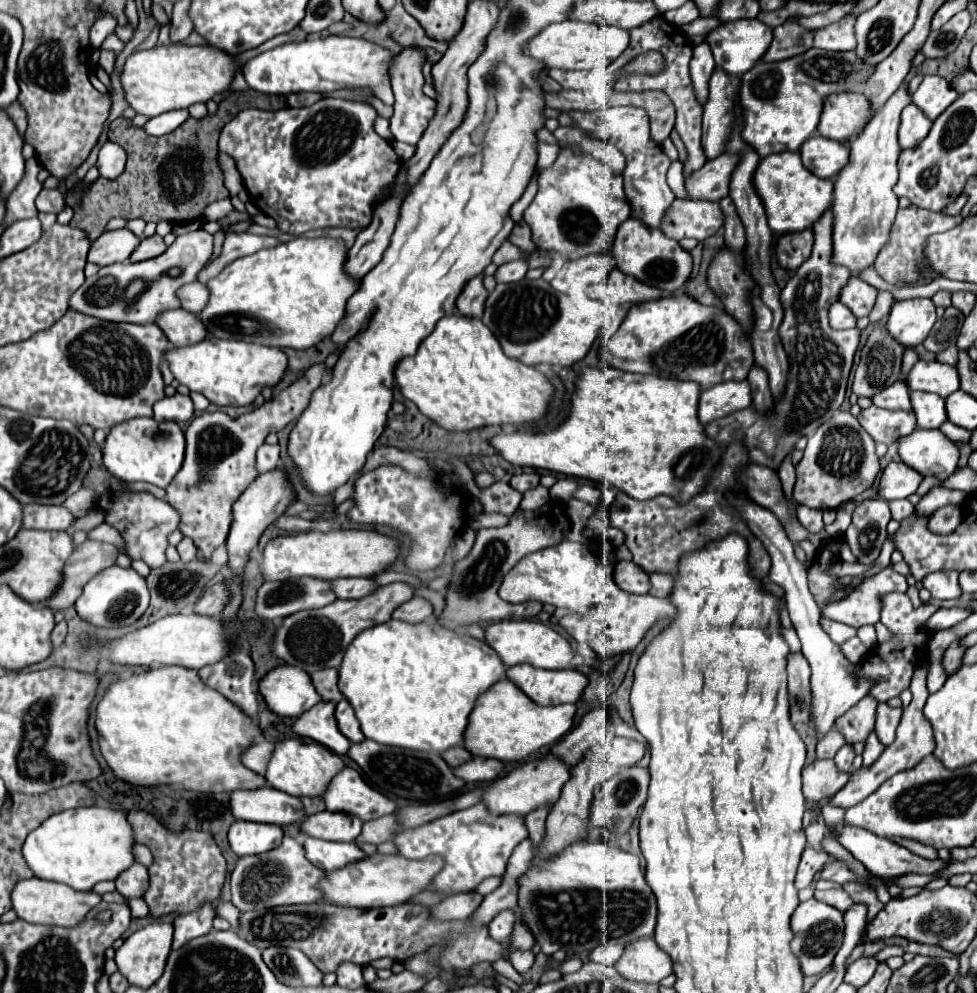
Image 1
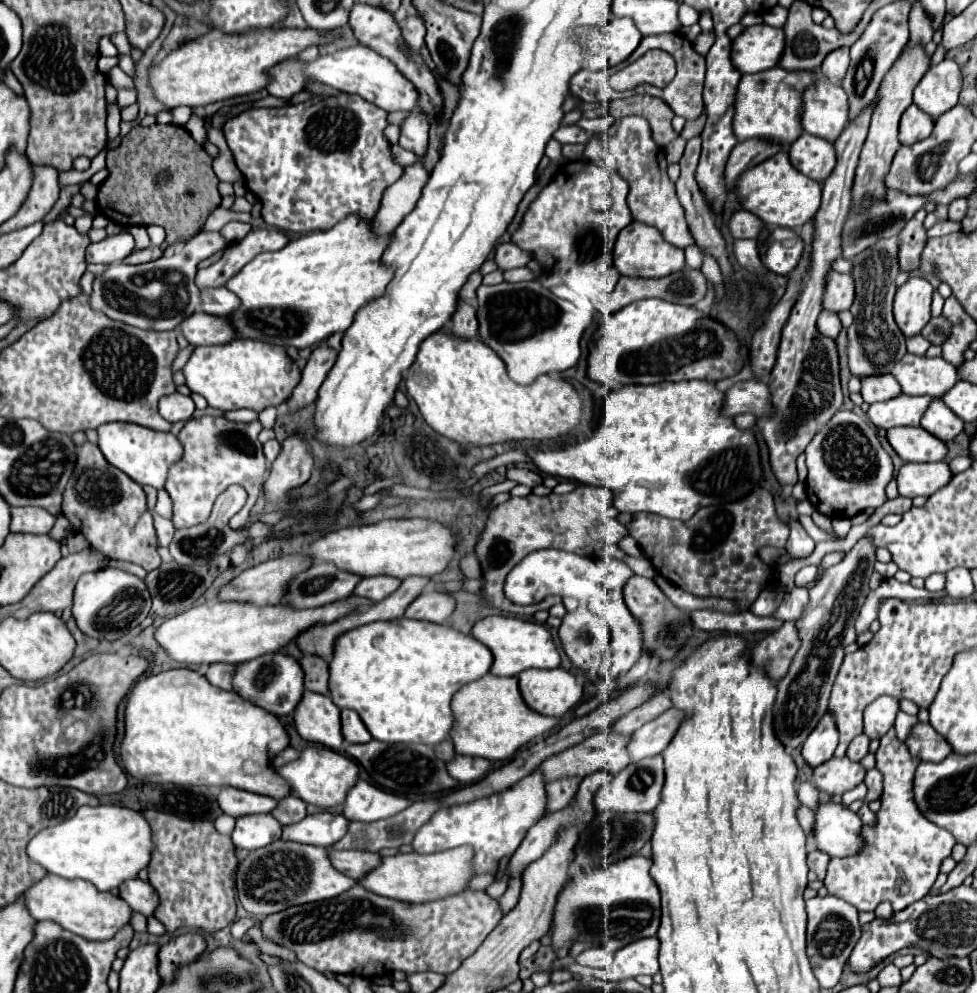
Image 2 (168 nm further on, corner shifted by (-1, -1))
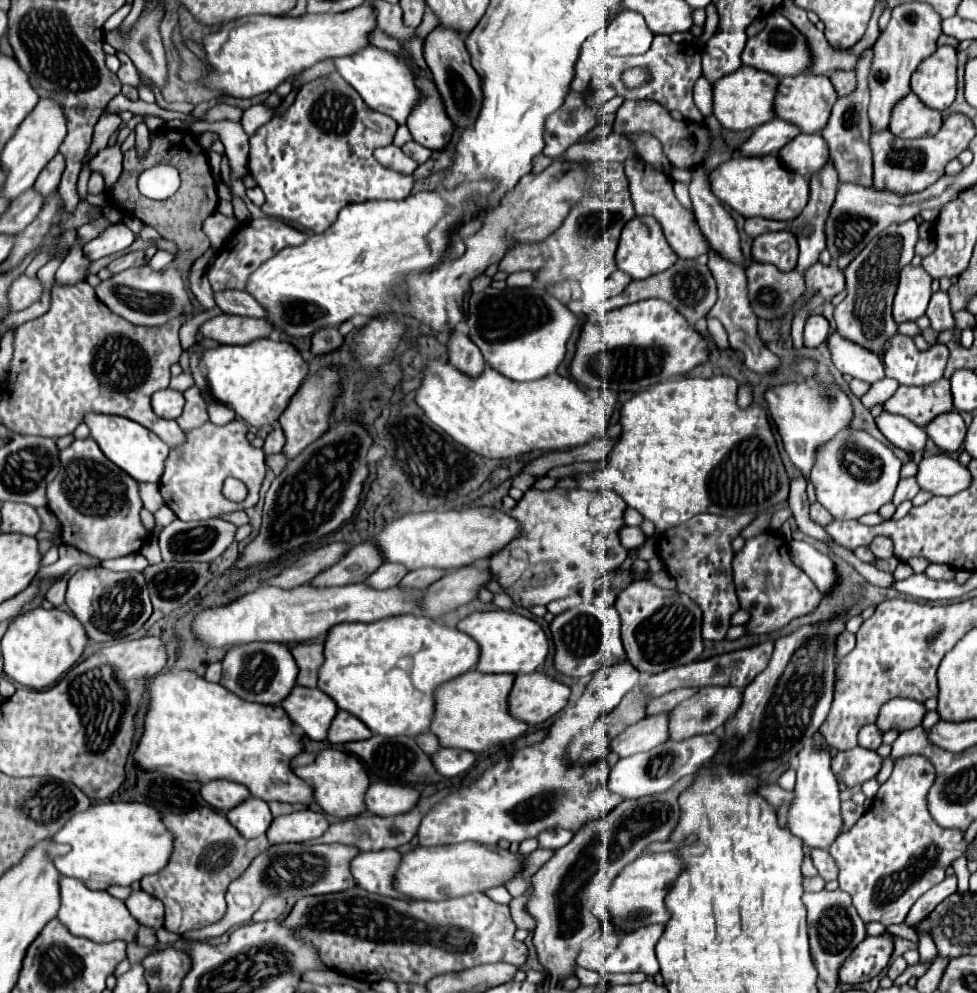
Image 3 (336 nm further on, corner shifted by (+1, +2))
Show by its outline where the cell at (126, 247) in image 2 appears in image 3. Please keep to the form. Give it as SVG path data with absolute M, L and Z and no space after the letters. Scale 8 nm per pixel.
M116 223L116 225L106 227L96 239L86 243L84 245L84 253L90 259L100 259L100 257L106 257L106 255L122 253L132 243L134 243L134 233L126 225Z

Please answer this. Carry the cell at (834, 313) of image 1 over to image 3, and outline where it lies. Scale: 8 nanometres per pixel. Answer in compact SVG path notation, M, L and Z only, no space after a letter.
M812 315L806 319L804 325L804 345L806 347L818 347L820 343L826 341L830 333L830 325L822 315Z

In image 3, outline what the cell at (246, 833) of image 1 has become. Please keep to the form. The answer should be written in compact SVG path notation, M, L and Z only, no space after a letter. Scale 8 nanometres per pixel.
M256 797L246 799L246 803L240 803L238 807L232 807L226 817L246 839L264 835L272 823L272 813L268 809L268 803Z

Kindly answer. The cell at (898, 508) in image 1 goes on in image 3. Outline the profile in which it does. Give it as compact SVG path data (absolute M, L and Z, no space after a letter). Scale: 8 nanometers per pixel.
M906 477L906 479L900 479L898 489L896 489L896 495L894 495L894 505L900 505L902 501L912 499L918 491L920 491L920 487L918 487L916 477Z

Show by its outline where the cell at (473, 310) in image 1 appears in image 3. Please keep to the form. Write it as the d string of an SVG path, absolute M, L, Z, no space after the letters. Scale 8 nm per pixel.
M456 331L448 343L448 359L450 365L454 365L458 371L470 377L478 377L486 369L486 363L478 347L470 341L468 335L460 331Z

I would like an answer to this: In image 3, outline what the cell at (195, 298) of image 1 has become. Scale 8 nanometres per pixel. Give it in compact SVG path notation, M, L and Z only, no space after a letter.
M222 291L222 293L216 293L214 299L224 313L244 315L244 317L266 317L266 311L262 311L262 305L246 291Z

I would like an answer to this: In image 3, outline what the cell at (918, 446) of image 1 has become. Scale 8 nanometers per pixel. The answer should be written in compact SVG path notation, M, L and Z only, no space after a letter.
M882 411L876 417L876 425L892 445L896 445L904 451L920 451L928 437L926 431L922 427L918 427L916 423L910 423L910 419L888 413L888 411Z

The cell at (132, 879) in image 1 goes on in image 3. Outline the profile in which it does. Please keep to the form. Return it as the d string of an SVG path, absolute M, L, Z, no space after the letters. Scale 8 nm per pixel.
M132 891L132 895L126 899L126 907L144 927L160 929L164 925L164 905L144 891Z

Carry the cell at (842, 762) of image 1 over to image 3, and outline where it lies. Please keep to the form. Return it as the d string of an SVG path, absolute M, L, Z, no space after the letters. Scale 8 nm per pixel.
M866 725L858 733L858 745L866 749L878 749L882 745L882 731L878 731L878 725Z

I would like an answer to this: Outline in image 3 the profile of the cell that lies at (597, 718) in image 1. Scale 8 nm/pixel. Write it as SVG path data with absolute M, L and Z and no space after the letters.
M684 687L684 689L678 689L678 691L670 691L658 699L654 699L654 703L650 703L650 715L656 715L656 713L662 713L662 711L670 711L674 709L678 703L682 703L684 699L690 699L690 695L696 695L698 689L692 687Z

